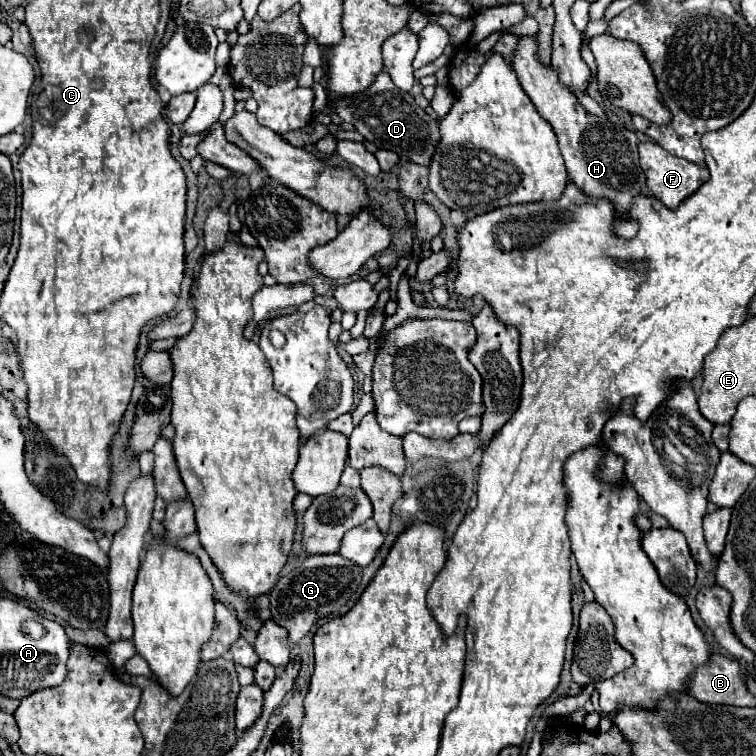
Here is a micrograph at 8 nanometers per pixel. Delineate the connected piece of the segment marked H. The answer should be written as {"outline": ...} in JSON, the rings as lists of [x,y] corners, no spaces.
{"outline":[[[519,36],[511,66],[517,72],[517,78],[523,84],[523,90],[527,92],[531,102],[535,104],[537,112],[553,126],[559,138],[561,154],[565,158],[569,180],[591,196],[605,196],[613,200],[617,208],[625,212],[633,200],[633,194],[641,194],[645,190],[645,174],[639,166],[639,140],[635,132],[623,124],[613,124],[607,118],[597,118],[589,114],[571,94],[571,90],[559,84],[555,68],[545,66],[539,60],[535,36]]]}

